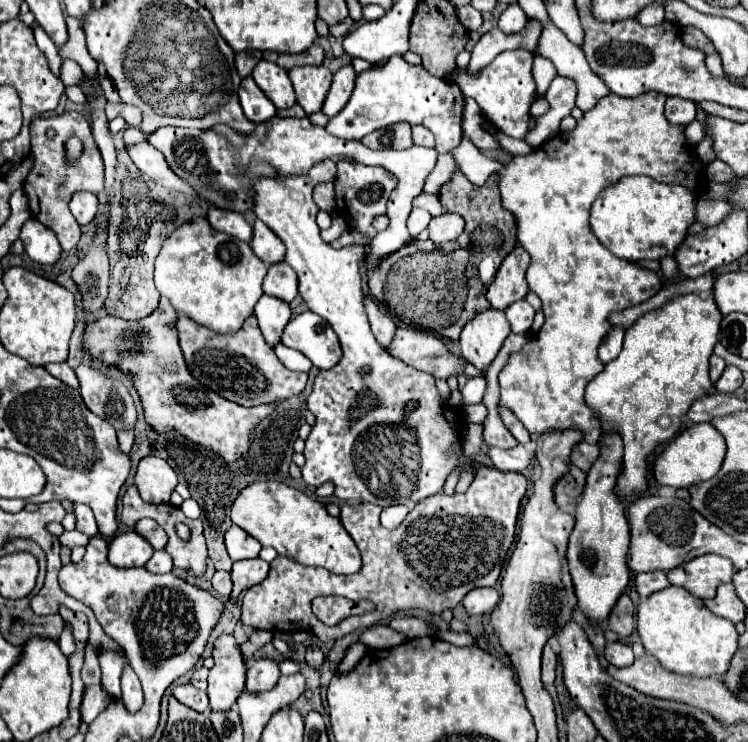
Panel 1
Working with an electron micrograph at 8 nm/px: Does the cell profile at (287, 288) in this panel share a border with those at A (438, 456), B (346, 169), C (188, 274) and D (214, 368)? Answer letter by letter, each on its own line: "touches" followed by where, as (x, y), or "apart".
A: touches (294, 272)
B: apart
C: touches (263, 280)
D: apart

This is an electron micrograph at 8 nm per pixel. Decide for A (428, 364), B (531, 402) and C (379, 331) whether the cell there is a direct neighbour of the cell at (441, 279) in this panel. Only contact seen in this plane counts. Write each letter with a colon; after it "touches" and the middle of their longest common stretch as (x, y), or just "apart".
A: touches (421, 330)
B: touches (500, 197)
C: touches (394, 318)

